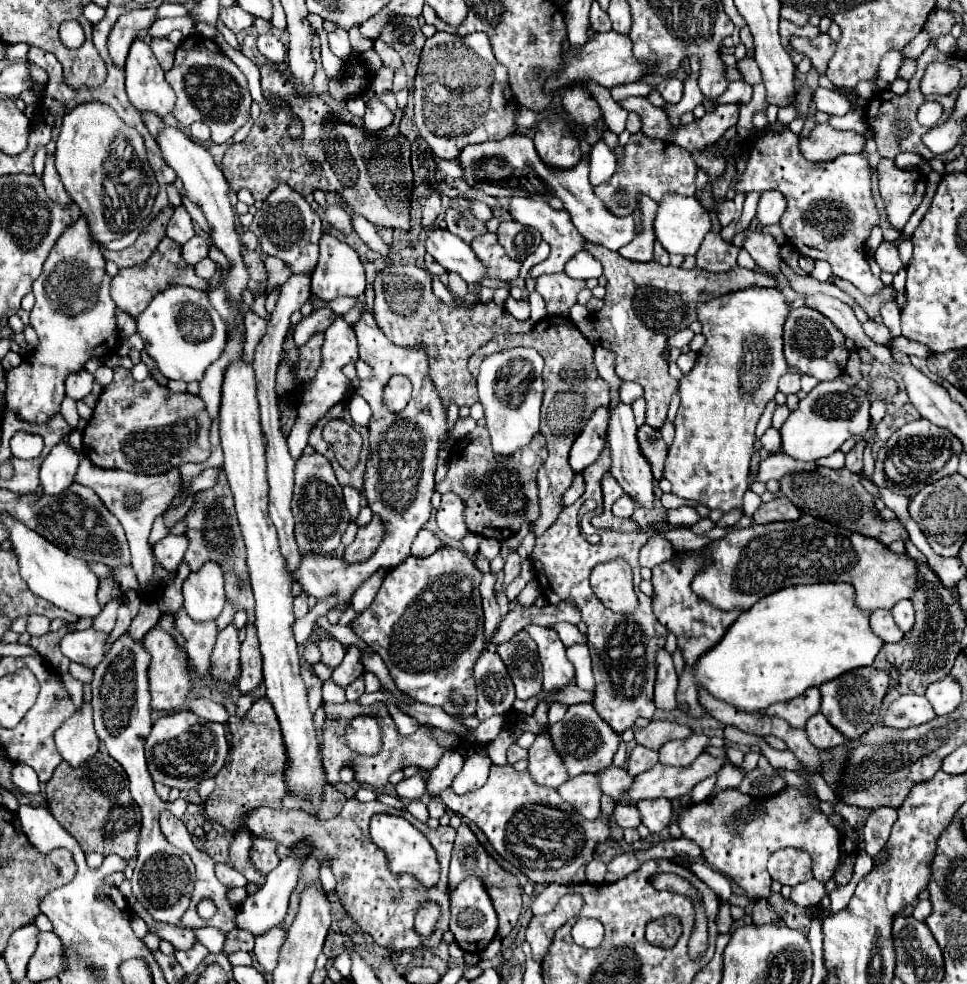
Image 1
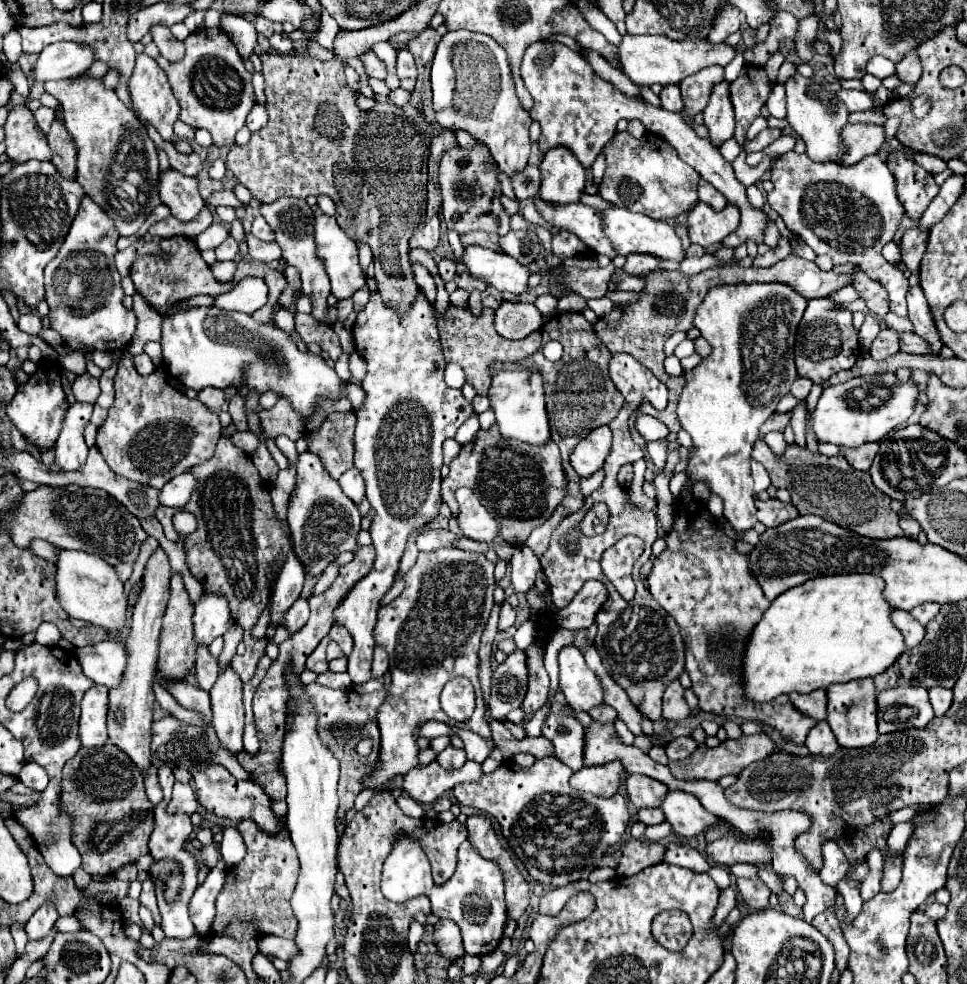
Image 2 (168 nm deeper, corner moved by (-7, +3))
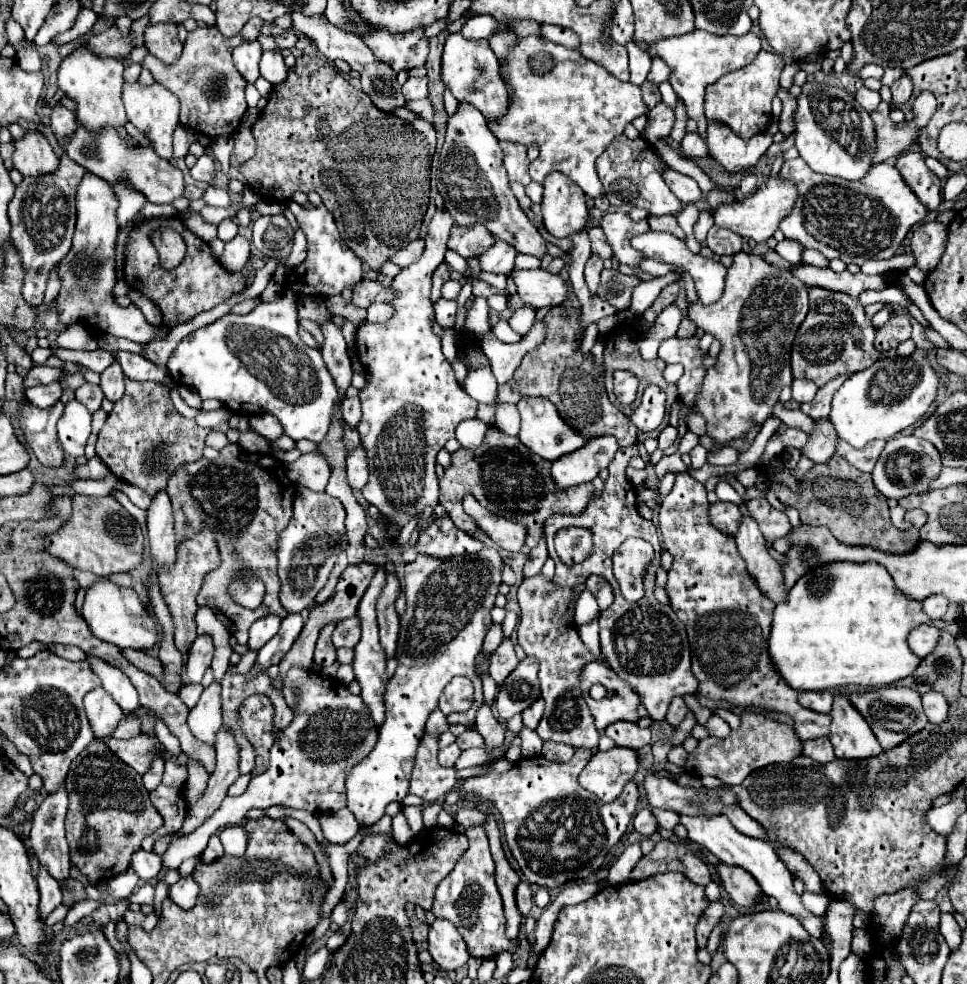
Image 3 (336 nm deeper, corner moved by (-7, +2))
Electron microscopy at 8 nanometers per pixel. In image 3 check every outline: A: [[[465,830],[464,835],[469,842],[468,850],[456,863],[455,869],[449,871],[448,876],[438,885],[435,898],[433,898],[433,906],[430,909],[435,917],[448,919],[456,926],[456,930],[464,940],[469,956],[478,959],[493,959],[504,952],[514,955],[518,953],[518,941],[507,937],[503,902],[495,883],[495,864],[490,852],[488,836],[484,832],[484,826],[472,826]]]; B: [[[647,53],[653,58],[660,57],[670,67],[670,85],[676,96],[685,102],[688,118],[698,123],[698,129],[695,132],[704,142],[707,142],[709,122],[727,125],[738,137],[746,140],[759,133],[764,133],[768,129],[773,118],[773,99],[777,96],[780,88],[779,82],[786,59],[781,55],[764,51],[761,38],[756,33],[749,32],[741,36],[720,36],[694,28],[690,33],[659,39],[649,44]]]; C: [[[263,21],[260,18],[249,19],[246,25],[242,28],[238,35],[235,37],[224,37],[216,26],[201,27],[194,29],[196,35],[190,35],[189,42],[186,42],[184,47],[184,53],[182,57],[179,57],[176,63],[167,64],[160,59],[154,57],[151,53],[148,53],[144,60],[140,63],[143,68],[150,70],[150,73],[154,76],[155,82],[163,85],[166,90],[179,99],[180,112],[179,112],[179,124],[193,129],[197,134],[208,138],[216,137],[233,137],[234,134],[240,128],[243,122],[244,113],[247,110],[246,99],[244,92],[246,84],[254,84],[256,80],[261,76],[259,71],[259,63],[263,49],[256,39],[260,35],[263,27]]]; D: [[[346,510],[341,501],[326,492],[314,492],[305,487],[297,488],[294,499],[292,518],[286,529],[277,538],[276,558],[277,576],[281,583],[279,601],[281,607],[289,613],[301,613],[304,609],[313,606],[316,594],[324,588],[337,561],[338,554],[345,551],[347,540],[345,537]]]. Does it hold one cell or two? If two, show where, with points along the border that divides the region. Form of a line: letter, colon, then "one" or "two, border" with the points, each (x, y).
A: one
B: two, border (762, 49), (750, 64), (724, 73), (704, 89), (702, 107), (708, 122)
C: two, border (255, 40), (245, 40), (237, 44), (230, 52), (235, 68), (247, 82)
D: one

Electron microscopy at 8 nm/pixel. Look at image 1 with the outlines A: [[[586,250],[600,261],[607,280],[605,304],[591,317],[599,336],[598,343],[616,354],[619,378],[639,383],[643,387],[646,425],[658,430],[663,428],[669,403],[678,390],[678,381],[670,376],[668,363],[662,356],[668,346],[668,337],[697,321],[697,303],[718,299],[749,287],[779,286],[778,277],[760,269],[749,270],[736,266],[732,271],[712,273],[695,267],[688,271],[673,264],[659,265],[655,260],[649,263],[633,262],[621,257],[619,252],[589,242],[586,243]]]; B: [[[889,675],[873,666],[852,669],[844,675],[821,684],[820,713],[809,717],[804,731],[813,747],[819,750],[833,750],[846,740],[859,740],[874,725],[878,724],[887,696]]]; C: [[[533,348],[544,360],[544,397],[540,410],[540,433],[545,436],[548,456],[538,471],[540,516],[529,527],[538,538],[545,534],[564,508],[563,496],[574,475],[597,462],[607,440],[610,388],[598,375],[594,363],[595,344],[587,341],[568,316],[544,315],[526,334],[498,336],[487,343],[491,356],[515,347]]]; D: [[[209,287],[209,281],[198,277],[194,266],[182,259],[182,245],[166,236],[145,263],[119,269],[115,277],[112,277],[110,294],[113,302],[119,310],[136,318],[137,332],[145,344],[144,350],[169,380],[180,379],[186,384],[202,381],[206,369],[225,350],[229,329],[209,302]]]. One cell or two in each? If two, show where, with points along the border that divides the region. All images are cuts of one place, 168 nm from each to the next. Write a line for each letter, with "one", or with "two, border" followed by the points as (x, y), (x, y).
A: one
B: two, border (820, 711), (832, 725), (846, 739)
C: two, border (607, 408), (600, 406), (588, 418), (570, 446), (568, 465), (575, 474)
D: two, border (207, 292), (181, 284), (168, 286), (159, 292), (135, 317)

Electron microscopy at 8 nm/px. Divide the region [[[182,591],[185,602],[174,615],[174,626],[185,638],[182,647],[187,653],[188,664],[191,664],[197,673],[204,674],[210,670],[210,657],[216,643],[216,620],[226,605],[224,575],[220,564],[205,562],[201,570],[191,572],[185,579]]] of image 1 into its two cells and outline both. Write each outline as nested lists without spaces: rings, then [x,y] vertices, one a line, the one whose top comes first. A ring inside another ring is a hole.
[[[205,562],[201,566],[201,570],[191,572],[183,583],[183,597],[185,602],[182,605],[186,615],[190,619],[199,622],[216,622],[219,615],[223,612],[224,605],[226,605],[226,593],[224,589],[224,575],[220,564]]]
[[[184,608],[174,615],[177,631],[185,638],[183,643],[188,656],[188,664],[193,666],[197,673],[204,674],[210,670],[210,657],[216,643],[216,622],[199,622],[190,619]]]

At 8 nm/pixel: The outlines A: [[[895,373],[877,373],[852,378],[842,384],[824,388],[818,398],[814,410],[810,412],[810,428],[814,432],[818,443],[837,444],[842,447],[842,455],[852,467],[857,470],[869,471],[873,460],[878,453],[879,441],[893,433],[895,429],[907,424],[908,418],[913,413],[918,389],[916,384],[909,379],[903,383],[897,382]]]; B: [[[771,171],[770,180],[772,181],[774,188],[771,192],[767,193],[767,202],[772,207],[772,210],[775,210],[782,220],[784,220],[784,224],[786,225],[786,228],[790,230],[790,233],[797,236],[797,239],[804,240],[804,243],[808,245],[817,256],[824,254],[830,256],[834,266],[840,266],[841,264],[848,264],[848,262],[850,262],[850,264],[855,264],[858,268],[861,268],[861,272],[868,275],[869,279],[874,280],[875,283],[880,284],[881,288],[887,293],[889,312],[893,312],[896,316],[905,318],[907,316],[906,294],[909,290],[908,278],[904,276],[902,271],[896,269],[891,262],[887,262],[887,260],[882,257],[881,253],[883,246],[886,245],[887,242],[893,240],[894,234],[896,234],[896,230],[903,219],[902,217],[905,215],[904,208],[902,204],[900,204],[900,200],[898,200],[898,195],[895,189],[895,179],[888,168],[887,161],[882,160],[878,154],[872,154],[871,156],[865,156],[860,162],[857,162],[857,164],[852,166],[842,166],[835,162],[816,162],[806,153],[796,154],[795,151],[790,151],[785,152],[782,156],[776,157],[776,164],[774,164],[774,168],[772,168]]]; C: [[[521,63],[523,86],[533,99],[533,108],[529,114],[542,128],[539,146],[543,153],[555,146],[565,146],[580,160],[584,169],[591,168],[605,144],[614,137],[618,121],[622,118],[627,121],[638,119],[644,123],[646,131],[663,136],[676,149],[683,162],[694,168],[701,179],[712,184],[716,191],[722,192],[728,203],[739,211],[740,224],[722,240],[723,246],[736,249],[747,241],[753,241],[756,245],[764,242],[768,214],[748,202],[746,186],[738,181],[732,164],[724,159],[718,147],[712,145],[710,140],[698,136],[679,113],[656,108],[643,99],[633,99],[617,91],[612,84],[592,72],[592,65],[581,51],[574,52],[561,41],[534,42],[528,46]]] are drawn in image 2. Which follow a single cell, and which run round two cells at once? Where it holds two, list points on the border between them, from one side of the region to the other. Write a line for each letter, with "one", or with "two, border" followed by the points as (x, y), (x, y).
A: two, border (878, 441), (867, 441), (856, 447), (842, 447)
B: one
C: one

